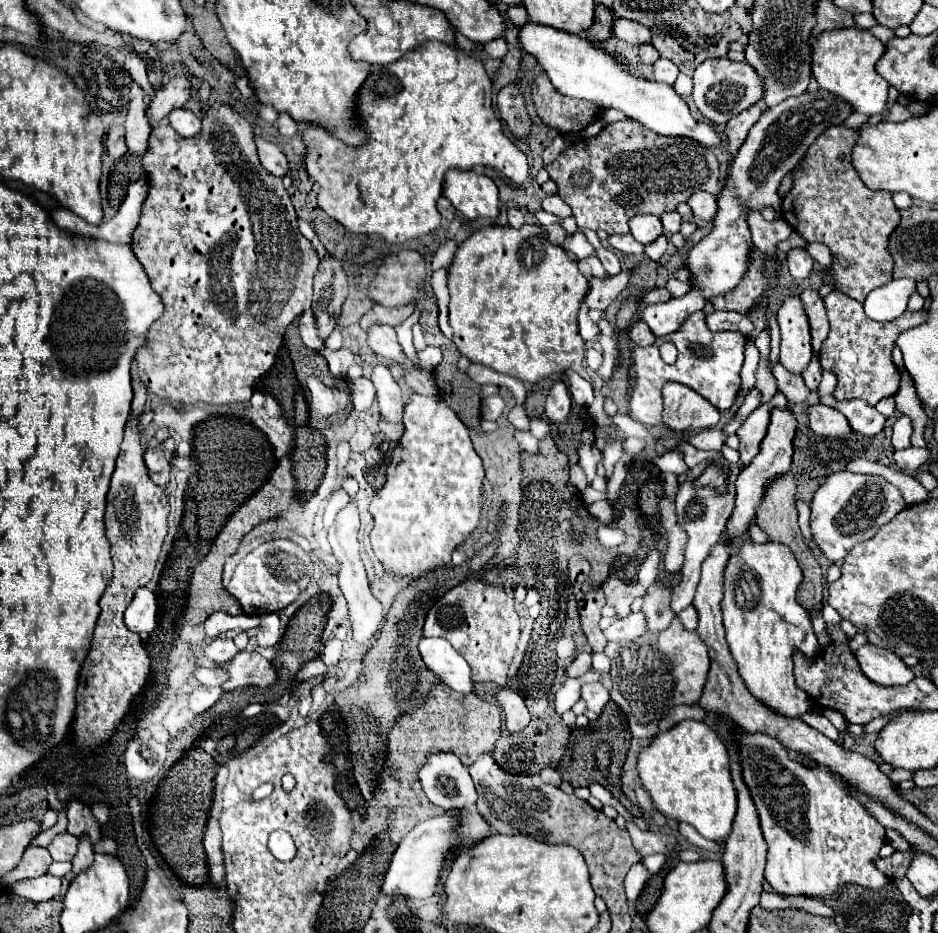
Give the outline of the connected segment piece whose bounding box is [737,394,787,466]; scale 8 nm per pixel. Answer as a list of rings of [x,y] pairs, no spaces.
[[[775,394],[769,402],[763,402],[759,408],[755,408],[749,414],[749,418],[743,422],[743,426],[737,430],[737,436],[741,440],[739,452],[741,452],[743,466],[757,456],[761,440],[767,434],[767,426],[769,426],[769,420],[771,420],[769,418],[771,410],[773,408],[785,408],[785,406],[787,406],[787,400],[783,398],[783,394]]]

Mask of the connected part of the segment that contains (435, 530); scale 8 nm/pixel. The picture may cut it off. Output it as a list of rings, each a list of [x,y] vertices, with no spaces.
[[[413,394],[405,406],[403,424],[405,432],[393,450],[391,464],[387,466],[387,482],[369,504],[369,512],[375,520],[375,528],[371,530],[371,544],[375,556],[393,578],[407,578],[413,582],[439,566],[451,564],[451,552],[465,544],[479,526],[485,504],[485,470],[479,454],[471,444],[469,428],[439,396]]]

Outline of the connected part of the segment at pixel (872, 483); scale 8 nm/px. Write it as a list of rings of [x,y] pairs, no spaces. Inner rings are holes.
[[[835,472],[825,484],[817,488],[811,500],[811,538],[815,546],[823,552],[829,562],[843,560],[855,542],[865,542],[877,534],[877,530],[887,524],[895,514],[899,514],[907,506],[905,498],[893,484],[885,478],[855,474],[855,472]]]

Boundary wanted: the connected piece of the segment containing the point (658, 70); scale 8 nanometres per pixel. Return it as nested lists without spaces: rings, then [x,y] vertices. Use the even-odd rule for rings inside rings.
[[[659,58],[655,64],[653,64],[653,78],[657,82],[667,82],[667,84],[673,84],[675,78],[679,74],[679,68],[667,60],[667,58]]]

